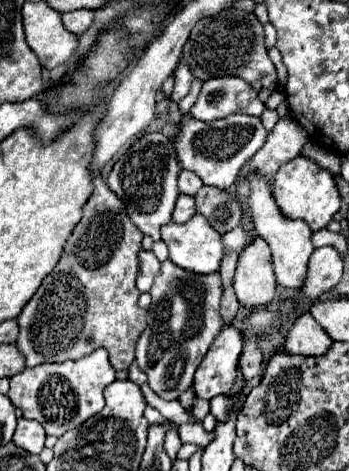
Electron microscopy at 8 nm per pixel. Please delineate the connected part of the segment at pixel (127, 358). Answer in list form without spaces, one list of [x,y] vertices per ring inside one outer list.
[[[94,177],[94,193],[84,207],[82,221],[66,241],[60,263],[16,319],[20,327],[16,347],[28,367],[46,361],[80,359],[98,347],[108,351],[116,371],[132,365],[136,341],[146,329],[146,309],[138,305],[140,291],[136,287],[142,237],[120,197],[106,185],[106,179]]]

